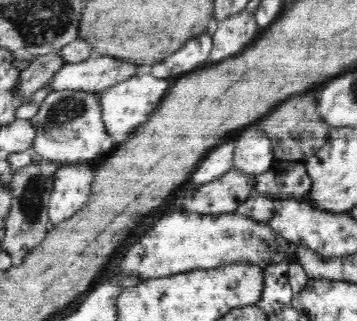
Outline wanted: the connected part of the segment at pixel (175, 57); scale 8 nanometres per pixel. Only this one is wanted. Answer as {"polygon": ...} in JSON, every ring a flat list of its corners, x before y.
{"polygon":[[201,33,201,35,187,41,182,49,169,57,163,59,162,64,166,70,173,73,189,73,193,69,203,67,203,63,207,61,207,57,212,51,212,34]]}

